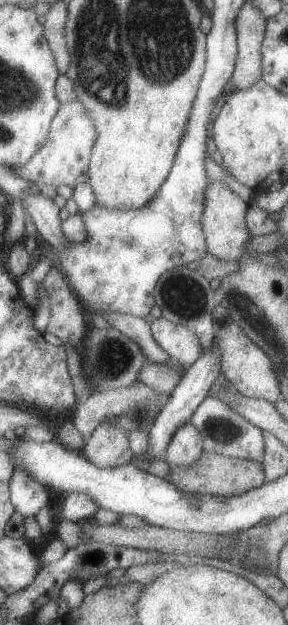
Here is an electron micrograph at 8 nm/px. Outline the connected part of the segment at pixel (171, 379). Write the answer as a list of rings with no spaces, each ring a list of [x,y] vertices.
[[[146,361],[137,372],[137,380],[151,386],[160,394],[171,394],[173,386],[182,376],[184,366],[167,367]]]

